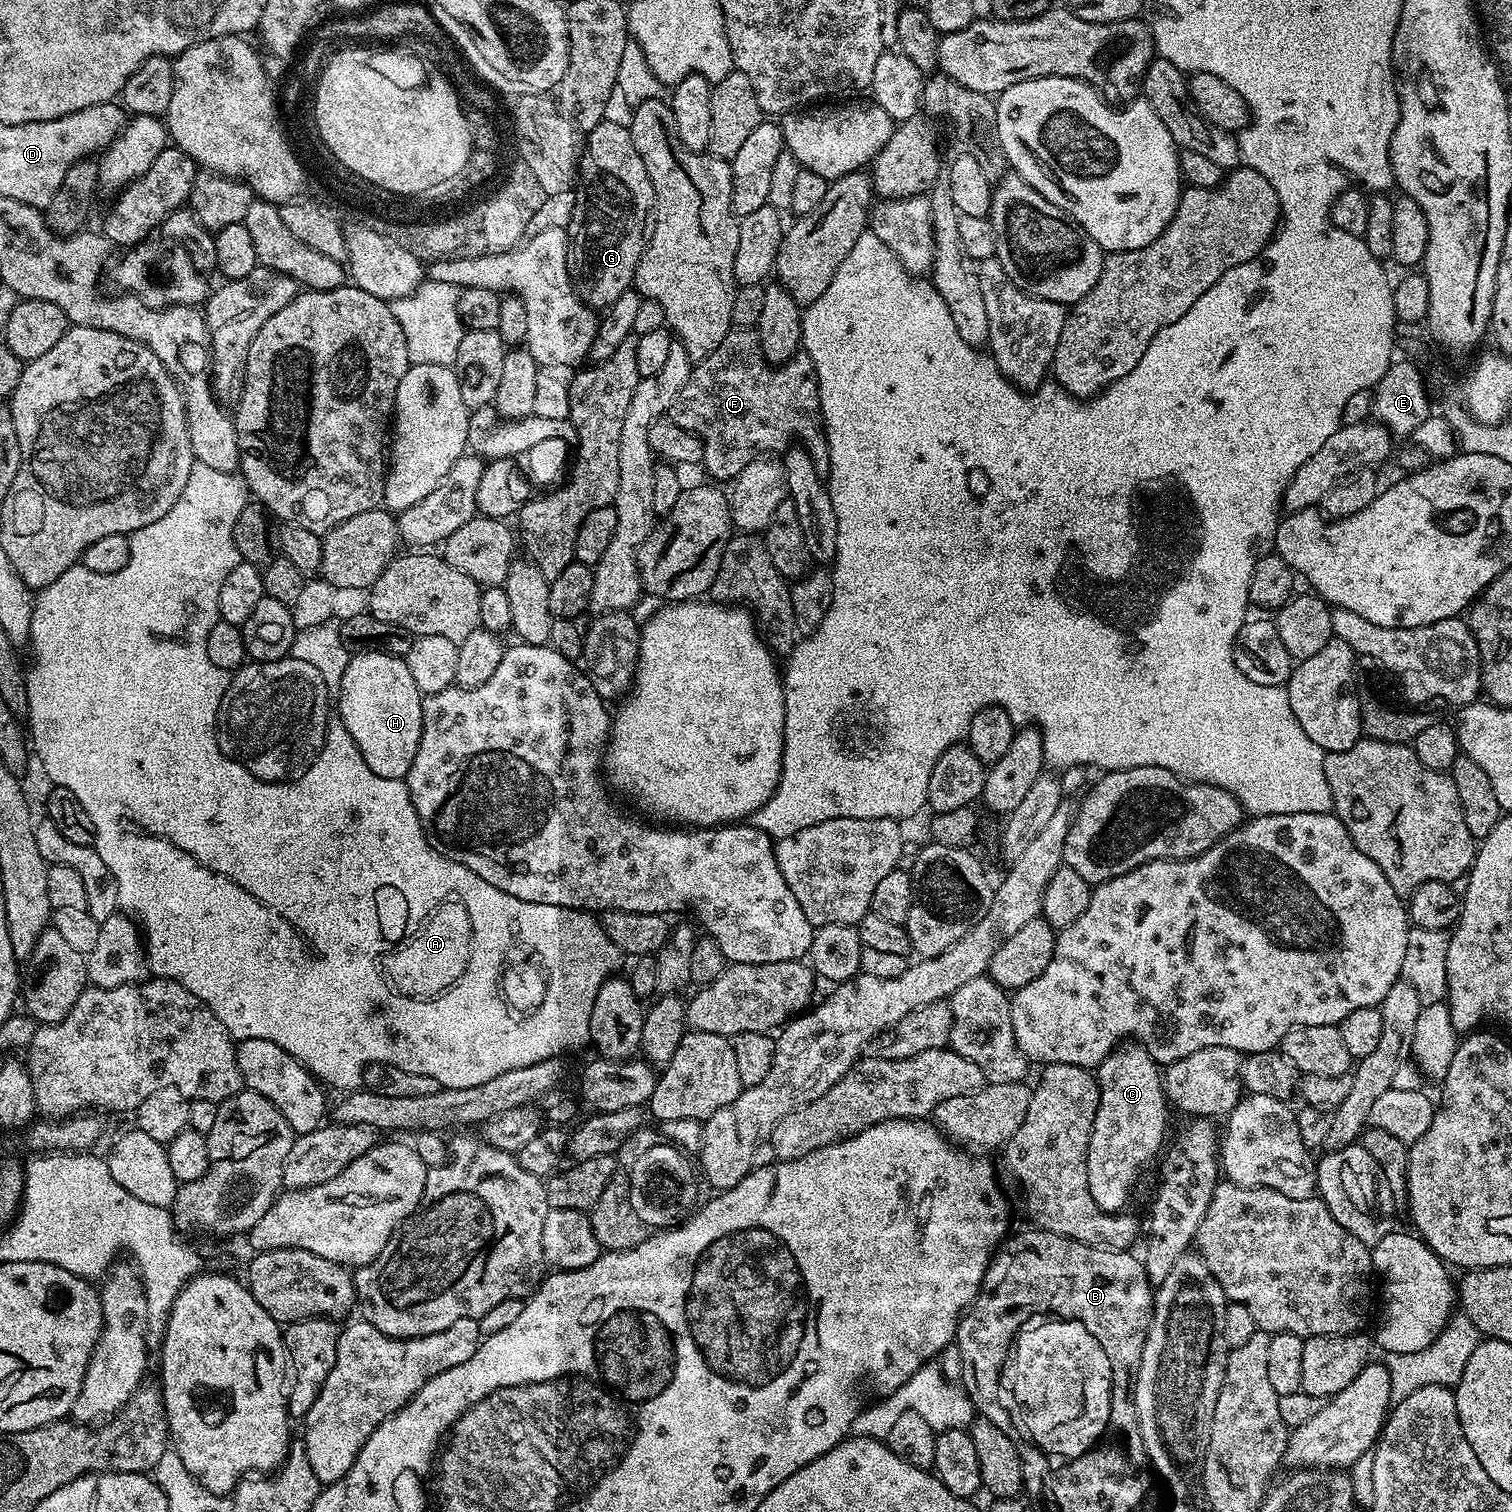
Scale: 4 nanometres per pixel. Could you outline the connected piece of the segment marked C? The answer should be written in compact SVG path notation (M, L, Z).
M1139 1042L1121 1043L1099 1064L1094 1075L1100 1085L1100 1101L1094 1114L1094 1126L1090 1130L1090 1146L1086 1150L1086 1182L1094 1202L1098 1202L1103 1212L1120 1214L1131 1202L1132 1191L1135 1190L1140 1175L1147 1170L1148 1163L1152 1159L1155 1161L1165 1147L1164 1131L1168 1128L1170 1105L1164 1094L1161 1065L1150 1058L1144 1045Z

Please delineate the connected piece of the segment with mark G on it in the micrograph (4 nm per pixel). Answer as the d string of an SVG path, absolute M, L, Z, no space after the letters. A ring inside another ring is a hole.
M605 118L586 134L586 151L580 157L576 205L568 234L568 274L583 304L606 310L633 287L636 267L652 237L656 210L654 186L627 127Z

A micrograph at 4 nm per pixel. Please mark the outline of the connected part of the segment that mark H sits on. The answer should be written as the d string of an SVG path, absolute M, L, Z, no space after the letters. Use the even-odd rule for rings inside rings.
M358 652L349 659L346 674L342 674L338 689L340 695L339 723L346 726L350 738L354 738L354 746L362 752L362 758L374 774L382 778L404 780L410 770L410 762L414 762L414 754L418 754L418 742L422 738L422 694L410 675L410 666L402 656L391 656L381 652Z

